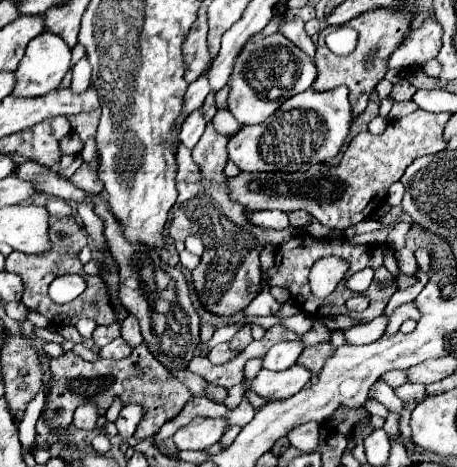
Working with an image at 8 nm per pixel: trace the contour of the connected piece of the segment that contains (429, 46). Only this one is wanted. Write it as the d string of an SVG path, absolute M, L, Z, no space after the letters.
M427 18L415 32L411 32L405 38L405 44L401 44L395 50L395 54L389 60L389 68L417 66L435 58L441 48L441 36L441 24L435 18Z

